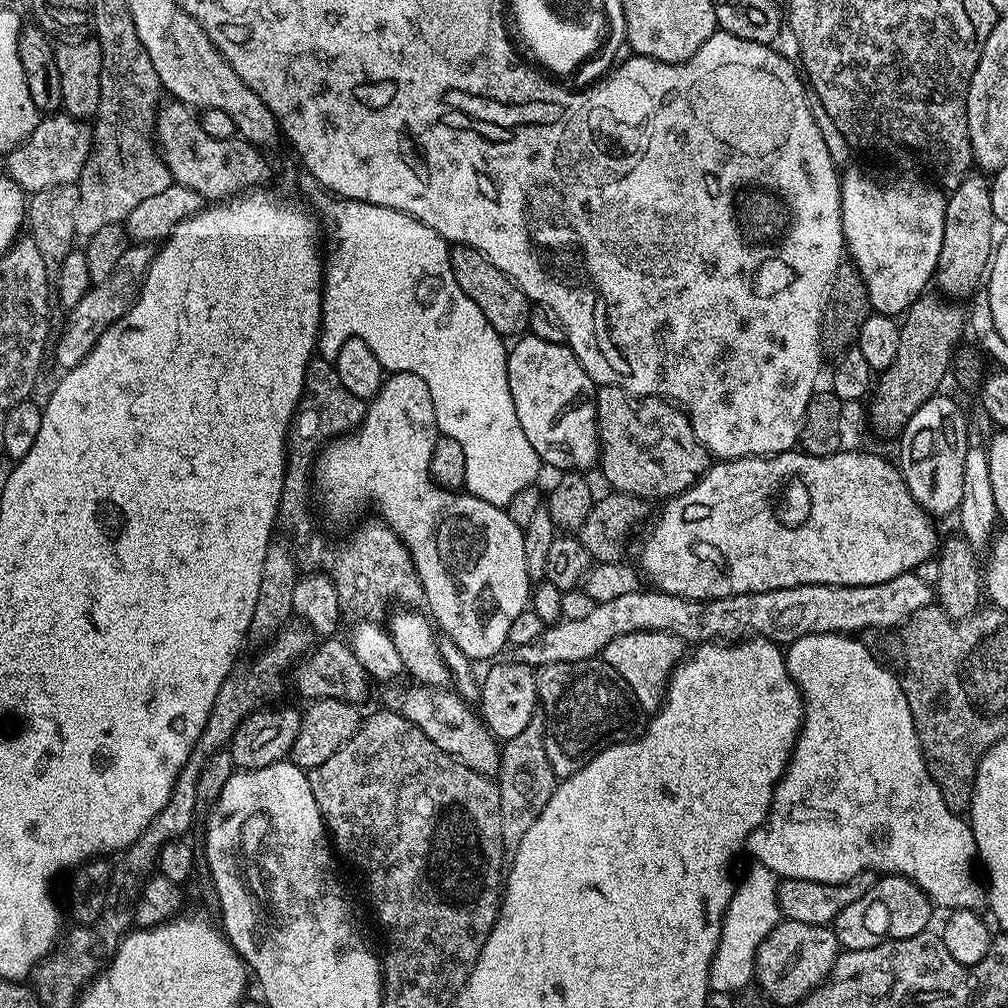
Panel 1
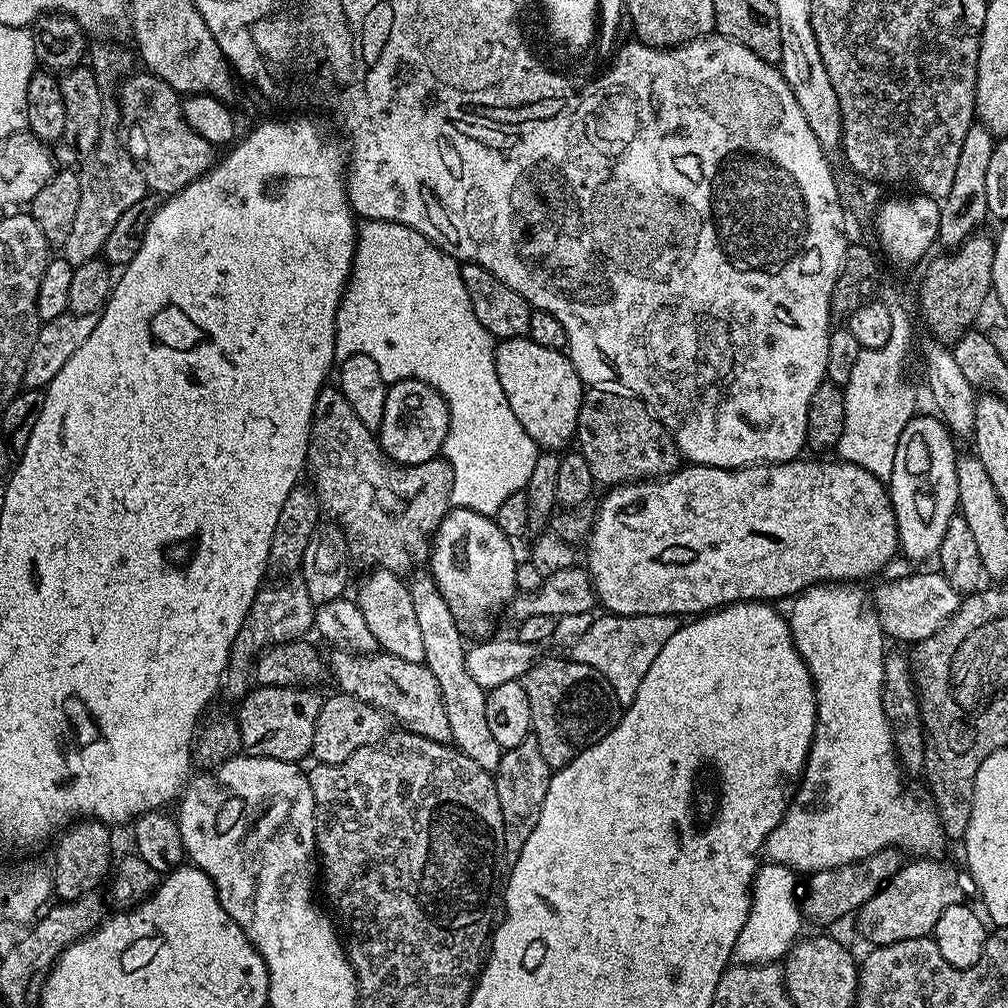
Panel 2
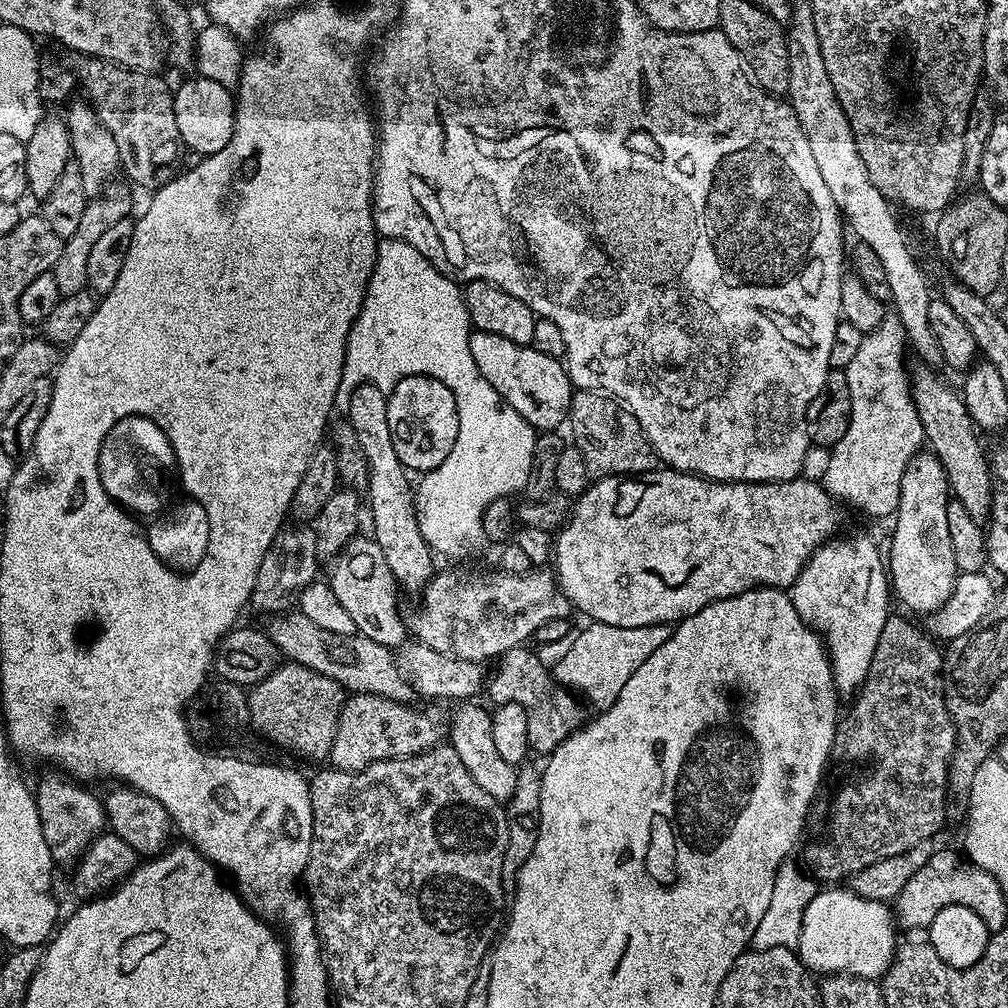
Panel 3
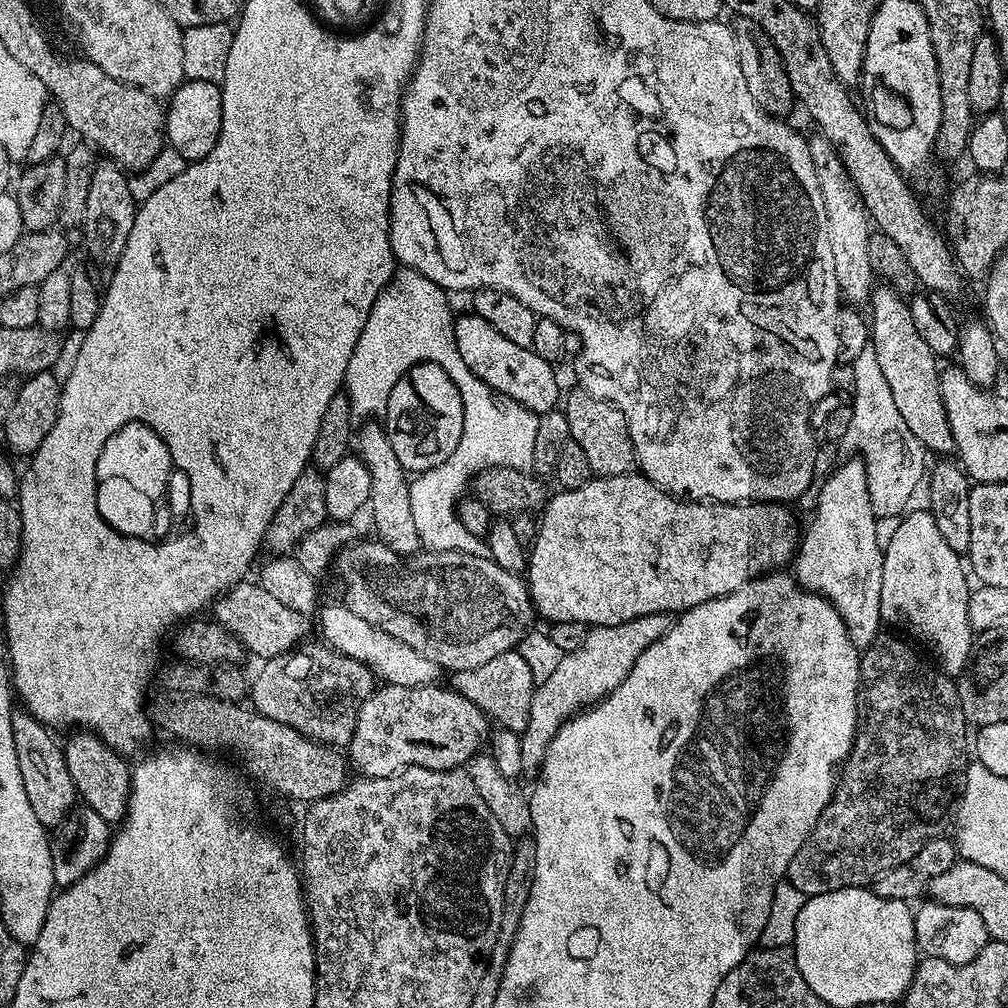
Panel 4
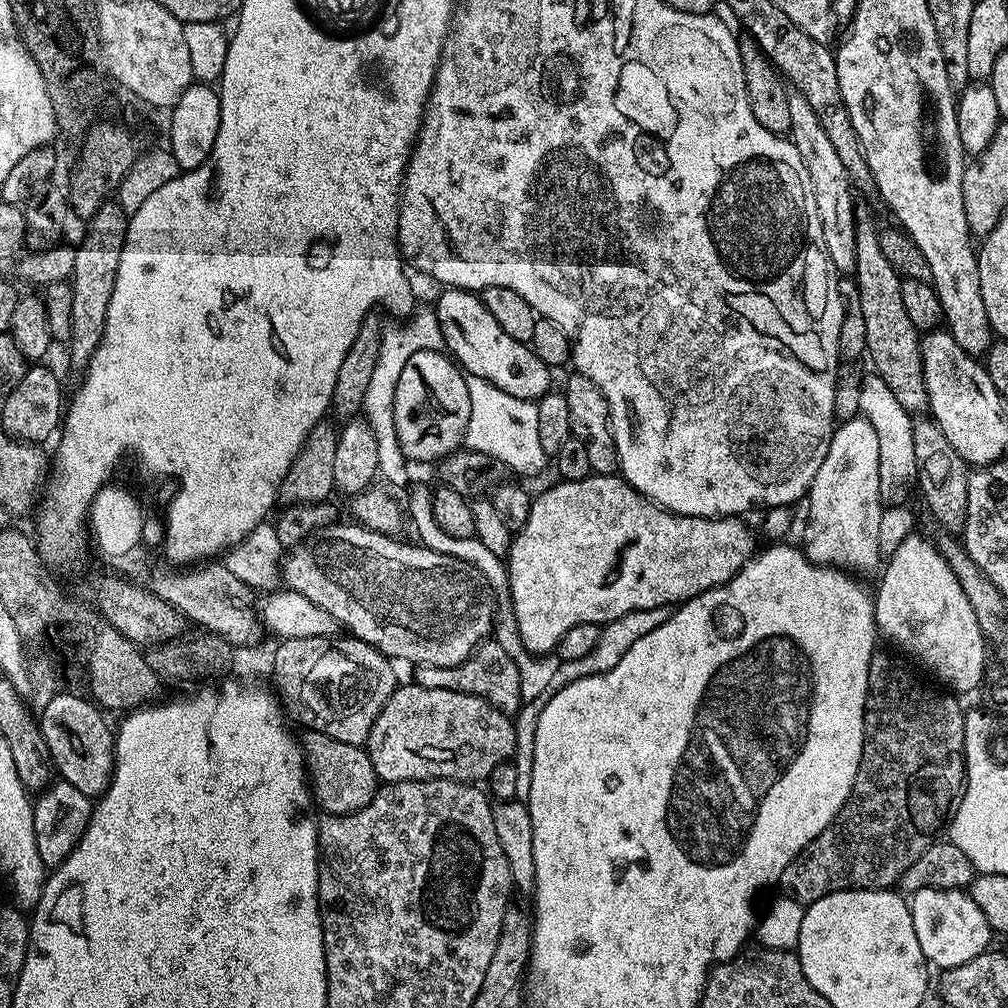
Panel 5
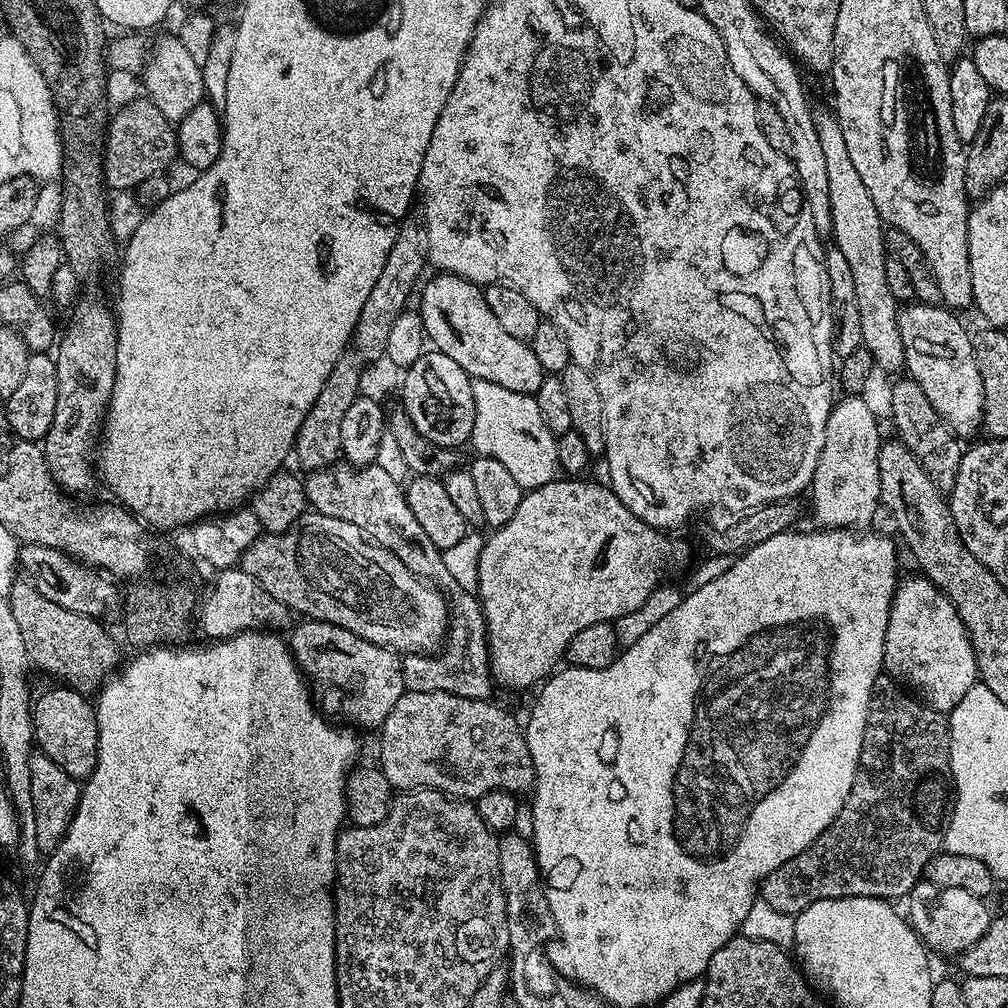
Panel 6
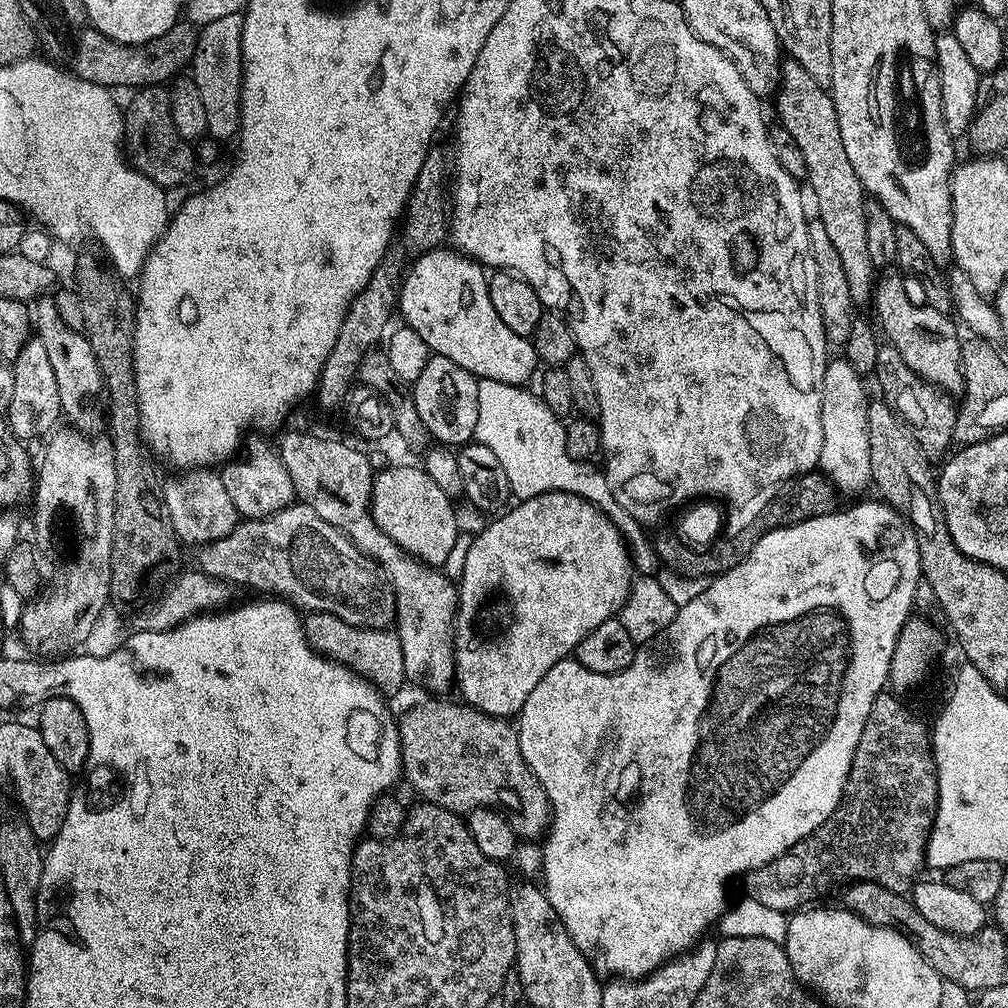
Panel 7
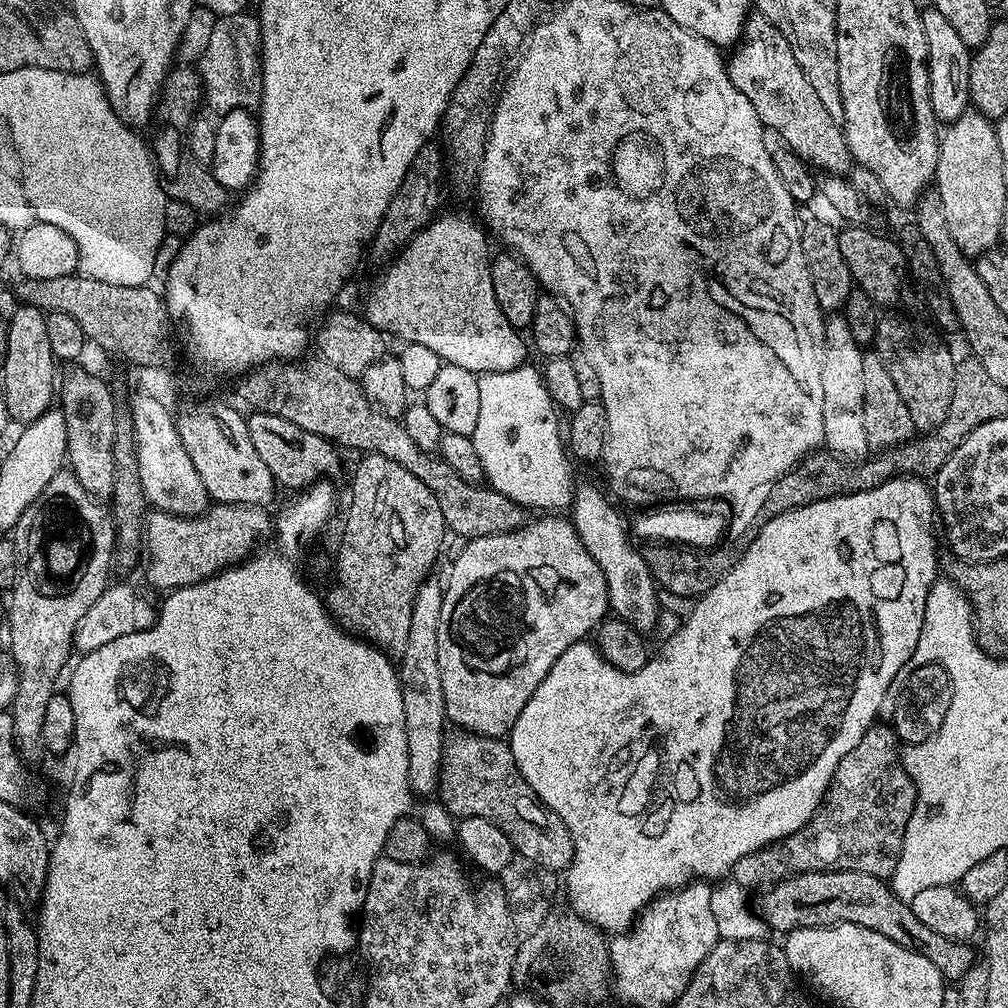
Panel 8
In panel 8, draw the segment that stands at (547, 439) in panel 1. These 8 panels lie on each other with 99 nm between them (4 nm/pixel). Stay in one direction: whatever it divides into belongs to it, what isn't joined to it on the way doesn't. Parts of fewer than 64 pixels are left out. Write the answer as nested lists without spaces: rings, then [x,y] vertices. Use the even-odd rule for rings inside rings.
[[[444,216],[441,220],[440,217],[433,219],[427,228],[421,228],[394,262],[385,267],[389,268],[385,270],[380,285],[369,294],[363,315],[378,331],[389,337],[397,336],[400,342],[426,346],[434,350],[443,363],[462,366],[462,370],[477,374],[514,370],[525,363],[526,340],[520,337],[523,335],[513,324],[506,322],[506,314],[502,314],[498,298],[494,298],[494,282],[490,282],[489,237],[485,229],[473,220],[464,216]]]

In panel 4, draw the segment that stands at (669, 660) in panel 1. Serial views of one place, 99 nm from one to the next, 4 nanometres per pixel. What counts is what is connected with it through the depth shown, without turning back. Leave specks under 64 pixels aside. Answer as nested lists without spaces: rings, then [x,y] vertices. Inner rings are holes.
[[[659,612],[658,614],[642,615],[628,623],[615,624],[612,627],[593,625],[582,645],[577,649],[563,653],[560,659],[545,676],[544,680],[535,685],[531,696],[530,710],[528,711],[527,726],[520,735],[522,742],[522,774],[535,779],[544,764],[546,750],[553,740],[554,734],[561,727],[564,720],[571,719],[578,711],[587,709],[595,703],[599,703],[606,696],[618,688],[633,669],[634,662],[642,652],[664,637],[675,624],[676,618],[673,613]]]

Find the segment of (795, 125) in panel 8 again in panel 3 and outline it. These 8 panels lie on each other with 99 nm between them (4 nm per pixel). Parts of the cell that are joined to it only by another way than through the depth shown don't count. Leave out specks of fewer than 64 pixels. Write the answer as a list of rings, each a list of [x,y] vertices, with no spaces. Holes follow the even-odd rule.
[[[923,362],[917,365],[917,368],[913,367],[910,372],[911,390],[927,447],[942,462],[942,470],[946,474],[948,487],[954,499],[962,502],[962,506],[966,506],[970,518],[981,522],[987,521],[988,512],[992,508],[994,477],[986,448],[984,452],[983,446],[980,445],[981,433],[973,424],[961,393],[951,392],[932,373],[935,371],[929,365]]]

